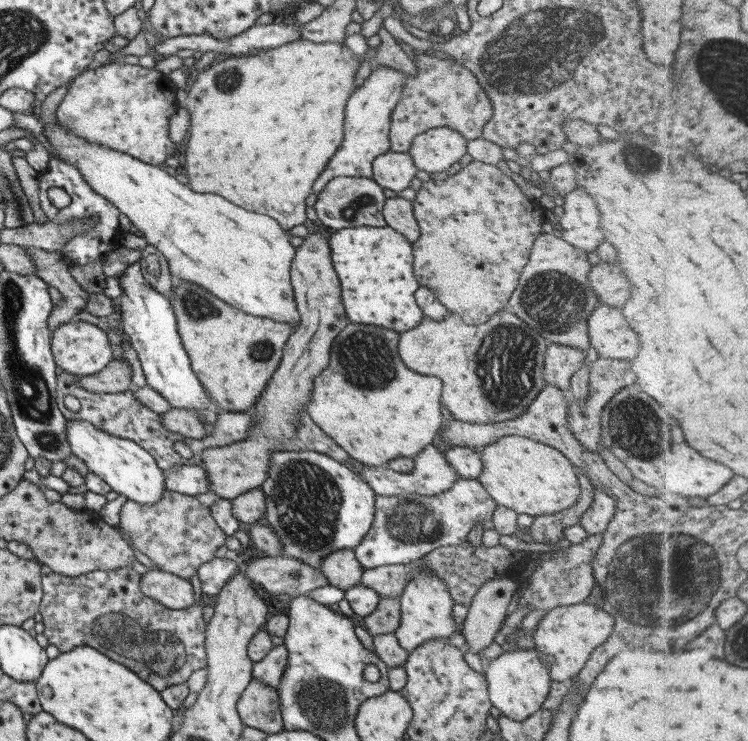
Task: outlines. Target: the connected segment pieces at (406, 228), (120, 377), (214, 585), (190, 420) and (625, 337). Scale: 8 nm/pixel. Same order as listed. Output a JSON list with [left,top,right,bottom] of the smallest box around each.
[[382,195,420,242],[77,359,131,393],[196,557,237,596],[160,409,207,440],[586,306,639,362]]

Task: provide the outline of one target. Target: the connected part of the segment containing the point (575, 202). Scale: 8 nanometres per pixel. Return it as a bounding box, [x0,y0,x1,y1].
[556,188,603,252]

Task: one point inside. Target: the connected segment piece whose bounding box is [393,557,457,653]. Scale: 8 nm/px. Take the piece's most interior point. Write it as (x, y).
(425, 604)

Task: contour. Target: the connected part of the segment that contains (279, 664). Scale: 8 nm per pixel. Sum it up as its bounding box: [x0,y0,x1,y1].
[251,644,287,689]

